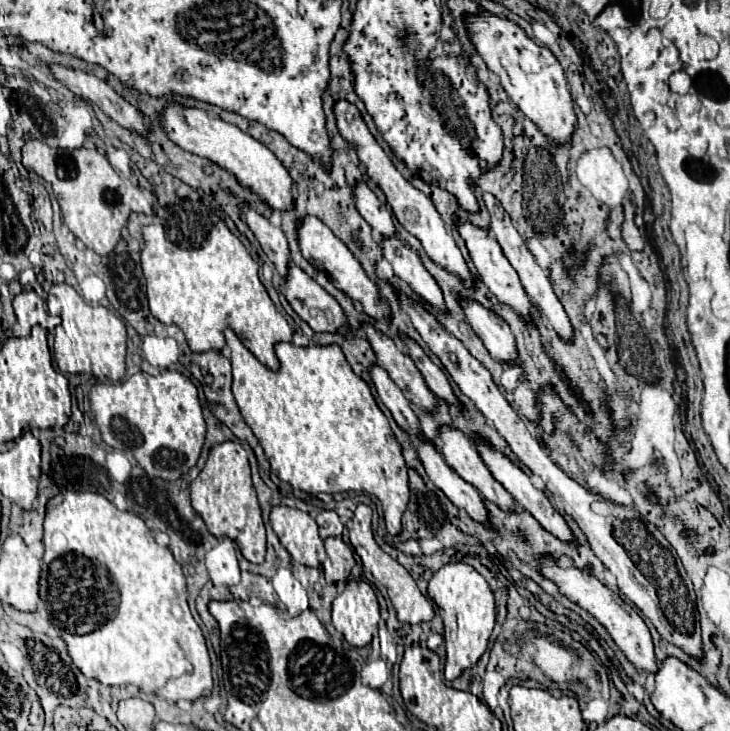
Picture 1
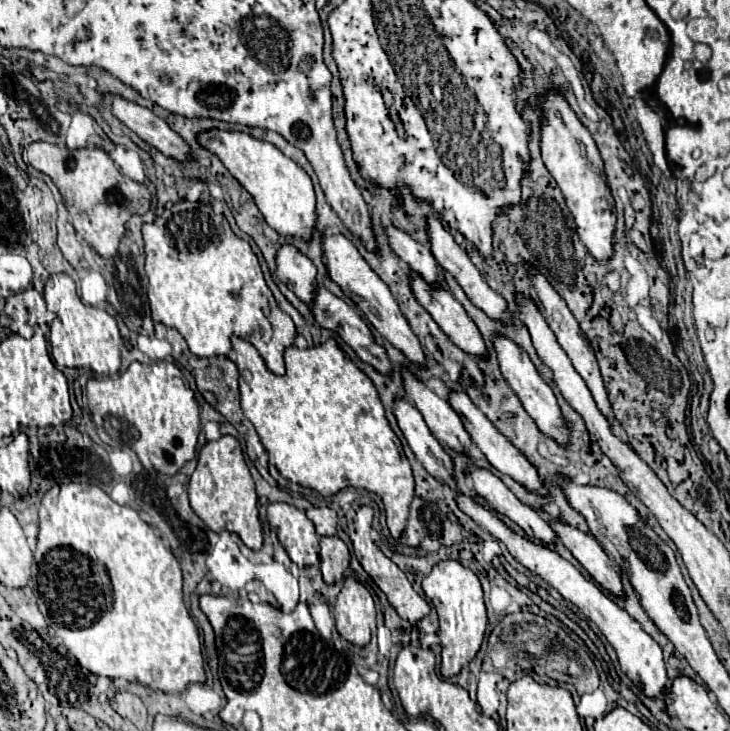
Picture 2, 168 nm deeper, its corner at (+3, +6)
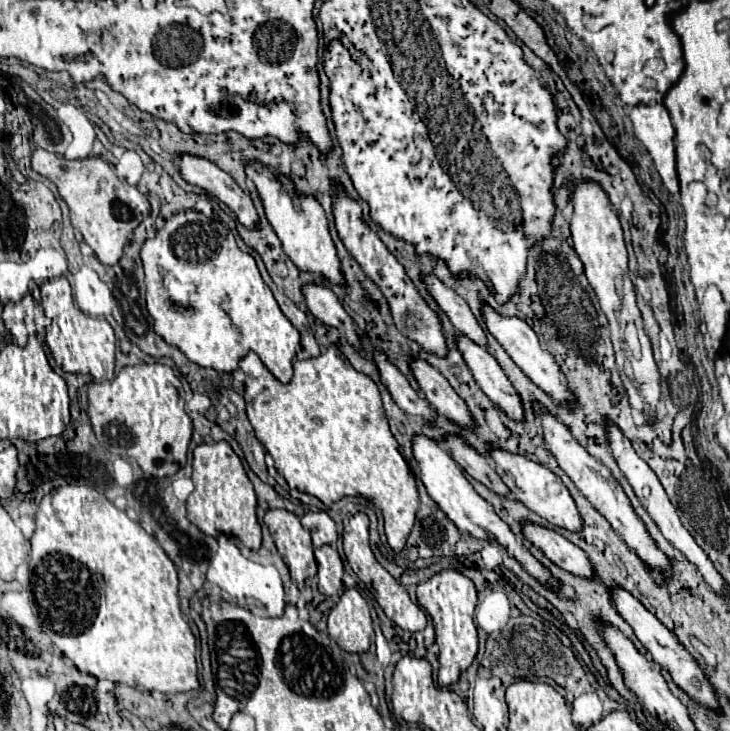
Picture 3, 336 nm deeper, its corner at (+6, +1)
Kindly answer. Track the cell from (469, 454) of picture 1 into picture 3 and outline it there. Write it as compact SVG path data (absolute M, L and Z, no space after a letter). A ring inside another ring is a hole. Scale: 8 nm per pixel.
M525 524L523 530L525 530L525 536L531 540L531 544L535 544L539 550L543 550L543 554L551 562L555 562L559 568L563 568L575 576L581 576L581 578L595 576L587 554L583 554L583 550L579 546L571 544L561 534L549 530L549 528L535 526L535 524Z

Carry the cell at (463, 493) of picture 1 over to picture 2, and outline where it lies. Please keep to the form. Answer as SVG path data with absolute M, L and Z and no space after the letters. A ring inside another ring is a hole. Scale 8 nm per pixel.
M458 493L456 495L456 503L458 507L474 521L478 523L484 531L488 531L492 537L496 537L498 541L502 541L506 545L506 549L514 555L516 561L520 561L526 569L530 569L534 575L542 577L546 583L550 583L564 599L568 599L570 603L574 603L588 619L592 619L598 629L604 633L604 637L610 641L610 645L616 649L618 661L622 671L632 679L632 683L636 687L642 689L642 693L650 695L650 697L662 697L662 691L668 683L668 675L666 675L666 667L664 667L664 659L662 659L662 649L660 645L640 627L640 623L628 615L626 609L622 609L614 599L610 599L592 579L584 577L570 561L566 561L564 557L560 557L554 549L530 541L518 533L514 533L496 513L492 513L488 507L480 505L474 497Z

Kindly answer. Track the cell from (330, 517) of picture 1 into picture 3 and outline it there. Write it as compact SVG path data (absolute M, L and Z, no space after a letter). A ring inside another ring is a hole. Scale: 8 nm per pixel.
M307 512L301 518L301 524L305 530L311 532L315 548L337 542L337 528L327 512Z

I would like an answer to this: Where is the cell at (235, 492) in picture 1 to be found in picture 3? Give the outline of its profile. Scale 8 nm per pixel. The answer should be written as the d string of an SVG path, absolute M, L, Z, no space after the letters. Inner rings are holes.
M213 442L213 444L201 444L193 450L193 476L191 476L195 490L187 498L187 518L193 522L203 534L217 536L217 532L223 532L225 536L239 538L247 548L259 550L261 546L261 526L257 518L257 496L253 490L251 480L245 474L245 468L239 460L239 456L233 452L233 448L227 442Z

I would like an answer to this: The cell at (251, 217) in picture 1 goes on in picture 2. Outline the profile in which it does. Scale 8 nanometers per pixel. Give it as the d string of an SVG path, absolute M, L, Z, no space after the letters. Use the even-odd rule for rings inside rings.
M286 243L286 245L278 247L278 253L276 253L276 275L304 303L312 301L314 283L316 283L316 267L292 243Z

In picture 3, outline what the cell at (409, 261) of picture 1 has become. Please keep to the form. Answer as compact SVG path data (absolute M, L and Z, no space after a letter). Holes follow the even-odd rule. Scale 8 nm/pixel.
M467 336L457 338L457 344L465 356L465 362L471 368L473 378L489 396L489 400L495 402L511 420L523 422L525 420L523 402L513 384L509 382L507 374L497 364L497 360L485 348L475 346L475 342L471 342Z

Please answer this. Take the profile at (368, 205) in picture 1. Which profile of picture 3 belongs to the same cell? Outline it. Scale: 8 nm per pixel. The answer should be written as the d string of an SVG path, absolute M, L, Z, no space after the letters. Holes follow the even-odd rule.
M433 274L427 276L427 286L431 296L437 300L437 304L441 306L441 310L449 316L449 320L453 322L455 330L465 334L469 340L473 340L475 344L479 344L481 348L487 348L487 336L483 332L483 328L479 326L477 318L473 316L469 304L451 288L447 288L443 282L439 282Z

